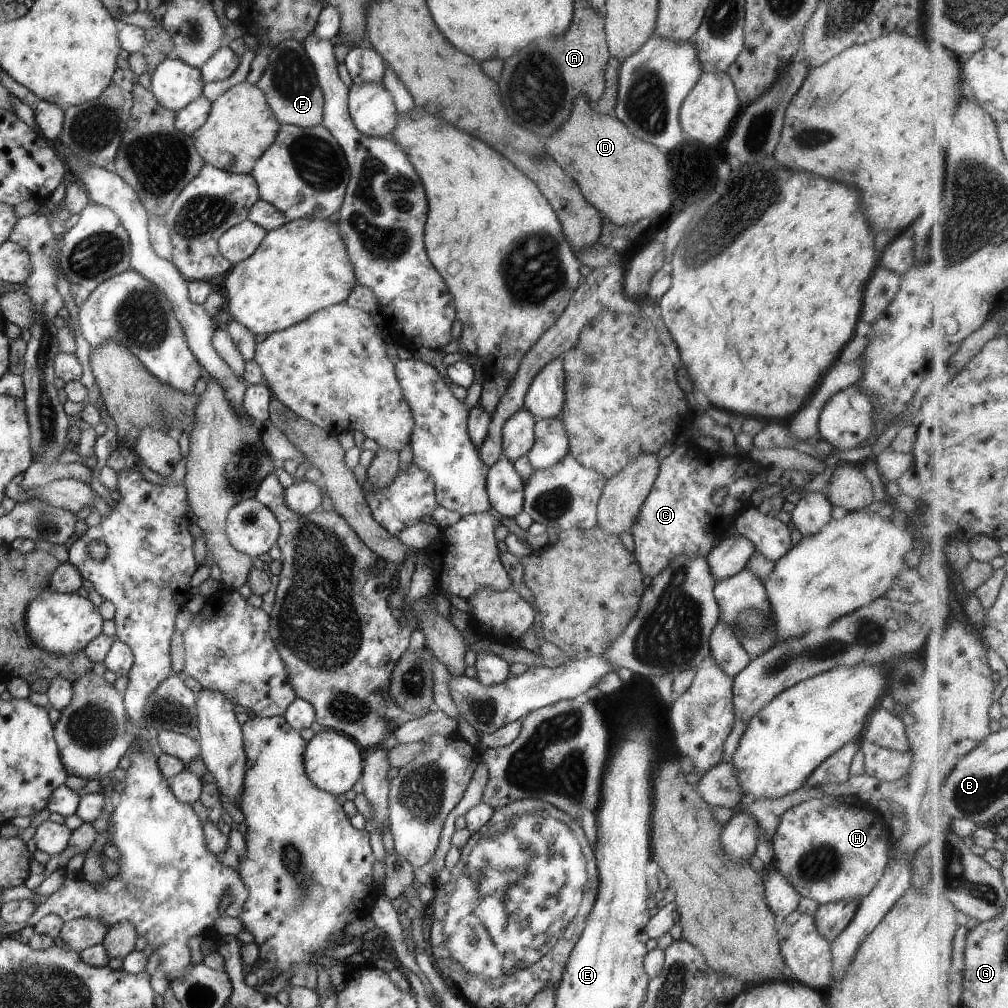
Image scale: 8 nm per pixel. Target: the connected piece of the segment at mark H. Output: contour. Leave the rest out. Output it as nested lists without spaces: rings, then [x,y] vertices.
[[[823,795],[822,798],[813,798],[807,800],[806,802],[801,802],[791,808],[787,808],[781,816],[779,816],[779,822],[775,832],[773,832],[773,837],[771,838],[773,862],[772,868],[775,868],[791,886],[793,890],[799,894],[800,897],[807,897],[816,900],[817,904],[825,904],[827,902],[837,902],[839,900],[857,900],[859,901],[875,884],[883,871],[885,870],[885,865],[887,864],[887,852],[892,845],[892,839],[889,837],[890,825],[884,820],[881,813],[874,808],[874,805],[867,803],[860,803],[859,798],[851,795]]]

